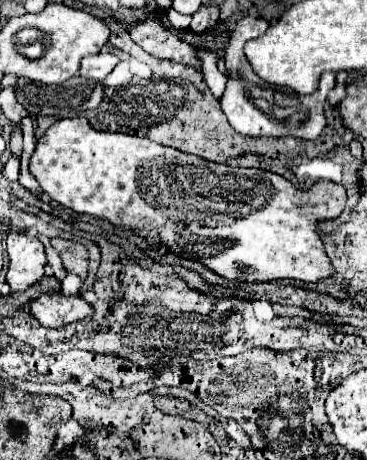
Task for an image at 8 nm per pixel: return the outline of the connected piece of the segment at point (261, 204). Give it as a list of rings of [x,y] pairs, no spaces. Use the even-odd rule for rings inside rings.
[[[82,116],[57,120],[45,130],[35,142],[29,172],[61,206],[67,206],[77,214],[101,218],[117,228],[131,230],[151,244],[163,244],[171,254],[201,262],[205,268],[227,280],[319,282],[335,274],[319,234],[319,222],[337,220],[347,204],[345,188],[335,182],[317,182],[309,190],[297,190],[279,174],[209,162],[135,134],[101,132],[91,128],[87,118]],[[301,226],[303,230],[307,226],[311,236],[301,236]]]

